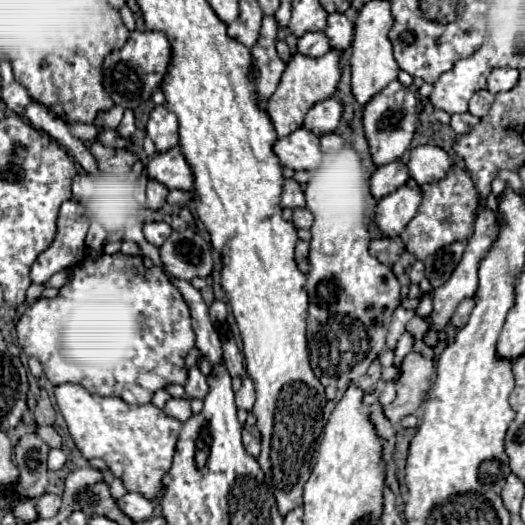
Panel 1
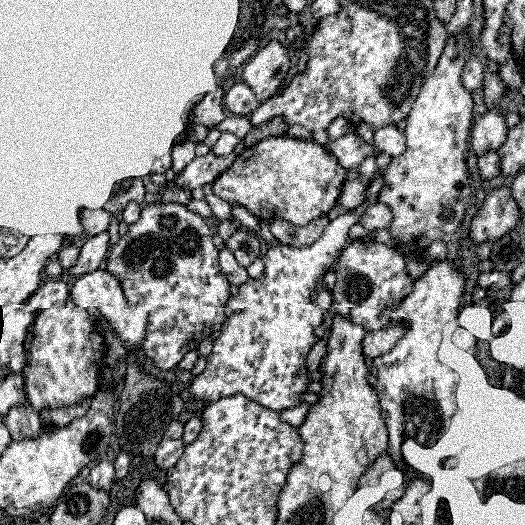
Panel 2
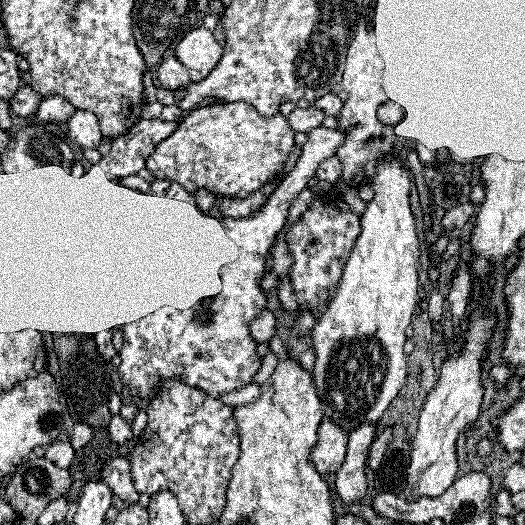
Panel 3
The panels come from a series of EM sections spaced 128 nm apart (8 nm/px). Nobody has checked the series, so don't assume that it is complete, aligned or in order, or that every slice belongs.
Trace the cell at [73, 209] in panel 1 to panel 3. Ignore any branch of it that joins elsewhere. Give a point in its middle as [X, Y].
[39, 160]

